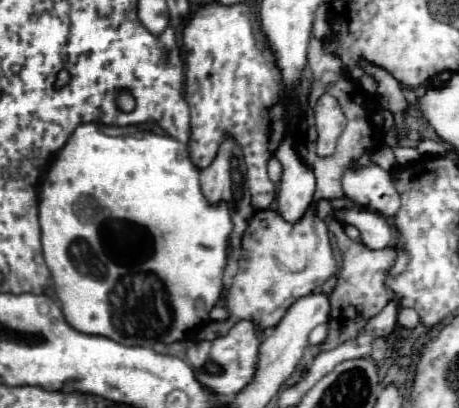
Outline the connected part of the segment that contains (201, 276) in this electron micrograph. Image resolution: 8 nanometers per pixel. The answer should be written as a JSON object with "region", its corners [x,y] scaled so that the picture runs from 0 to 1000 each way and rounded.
{"region":[[[176,304],[142,363],[129,368],[120,397],[111,402],[98,446],[89,451],[89,495],[85,495],[85,549],[89,549],[89,598],[94,632],[102,657],[111,662],[120,691],[120,721],[133,740],[142,784],[150,799],[168,804],[181,819],[216,819],[233,824],[272,848],[320,848],[333,838],[377,843],[394,838],[412,824],[412,814],[455,784],[460,755],[477,740],[486,716],[486,667],[495,652],[499,618],[499,578],[508,569],[508,544],[499,525],[499,505],[490,495],[455,500],[442,480],[438,461],[429,466],[434,417],[412,387],[412,368],[390,343],[373,333],[338,328],[333,321],[307,324],[290,314],[229,309],[229,304]]]}

